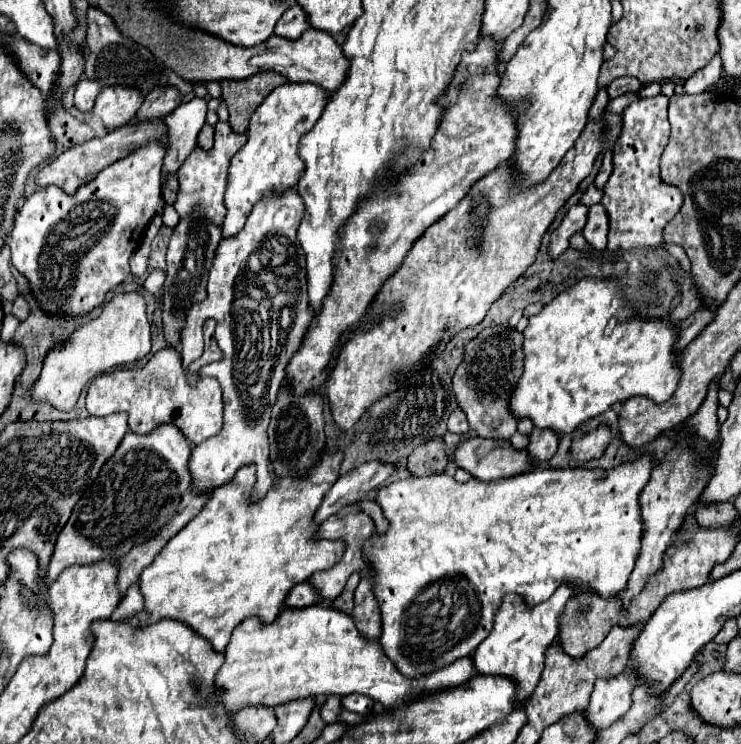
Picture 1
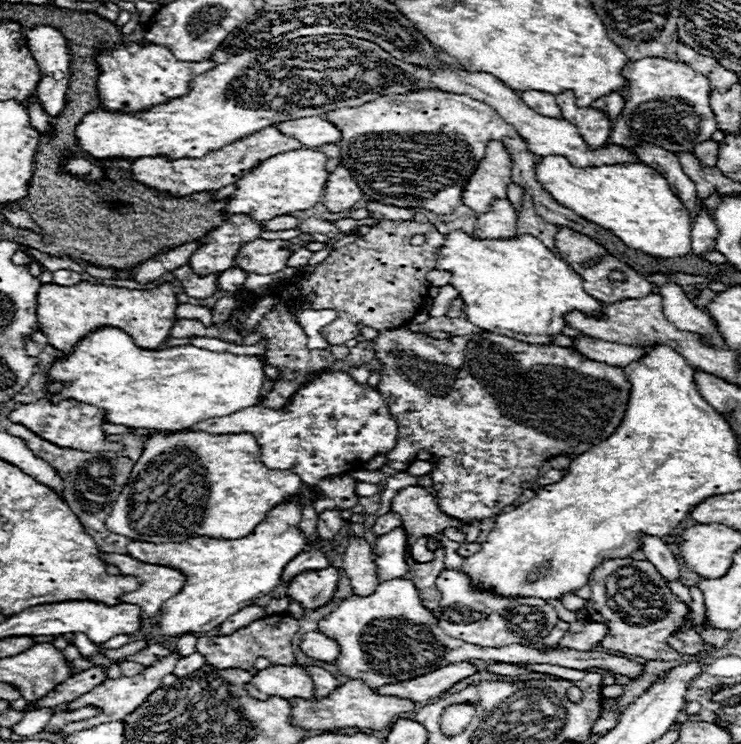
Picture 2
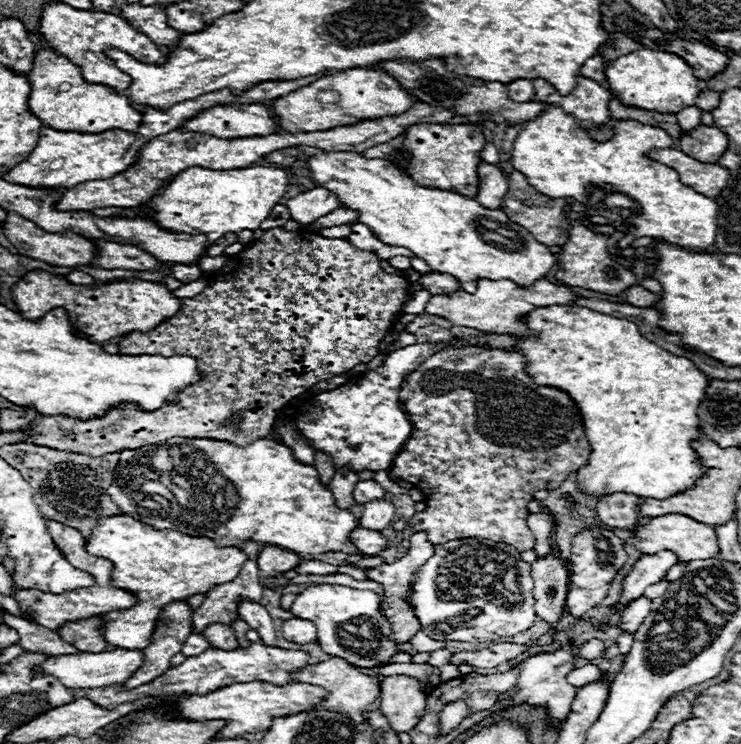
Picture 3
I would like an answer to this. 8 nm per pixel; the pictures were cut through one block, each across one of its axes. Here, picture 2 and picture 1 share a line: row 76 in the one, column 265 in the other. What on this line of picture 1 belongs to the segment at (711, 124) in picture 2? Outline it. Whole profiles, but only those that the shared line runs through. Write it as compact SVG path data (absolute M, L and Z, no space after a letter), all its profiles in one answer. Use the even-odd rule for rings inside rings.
M308 606L302 610L284 608L272 624L260 624L254 618L242 620L226 646L224 652L226 660L216 672L214 678L214 698L224 704L226 714L234 714L246 706L278 706L290 700L308 698L308 696L348 696L348 694L364 694L372 700L384 704L386 708L400 706L408 702L408 696L416 696L420 692L432 692L438 688L452 688L464 684L474 674L472 658L462 658L460 662L454 662L452 666L446 666L444 670L436 670L434 674L428 674L428 678L404 678L396 666L384 656L378 642L364 642L360 638L360 632L356 626L352 626L352 618L348 614L340 614L340 610L332 610L330 606Z

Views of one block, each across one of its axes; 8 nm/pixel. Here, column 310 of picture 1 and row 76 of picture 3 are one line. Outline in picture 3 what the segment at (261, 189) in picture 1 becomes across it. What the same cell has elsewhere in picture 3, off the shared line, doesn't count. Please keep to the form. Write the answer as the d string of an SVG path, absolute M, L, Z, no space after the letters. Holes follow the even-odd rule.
M46 4L40 20L40 32L50 44L50 48L68 60L72 64L80 66L82 76L86 82L94 84L104 84L116 92L124 92L130 86L130 76L120 72L114 66L114 60L104 56L106 48L118 48L130 56L134 56L140 62L152 62L152 64L162 64L164 54L156 48L156 44L150 42L148 36L136 32L124 18L108 12L92 12L92 10L78 10L68 4Z

